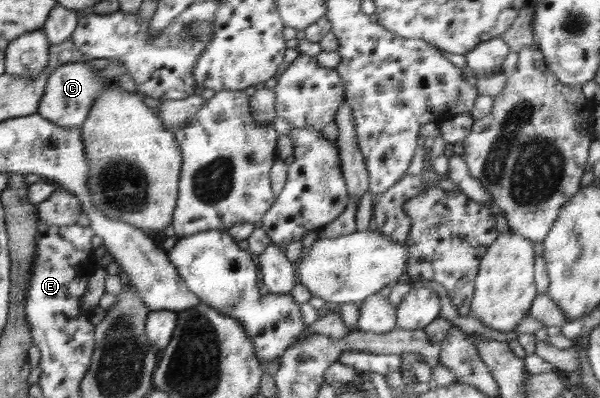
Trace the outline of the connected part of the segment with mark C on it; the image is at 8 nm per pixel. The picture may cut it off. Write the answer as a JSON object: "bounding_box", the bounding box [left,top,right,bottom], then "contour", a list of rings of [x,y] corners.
{"bounding_box":[36,61,115,127],"contour":[[[88,61],[65,64],[53,70],[48,76],[48,85],[44,91],[44,97],[40,101],[40,107],[36,111],[41,117],[56,122],[64,127],[80,127],[85,121],[91,106],[98,98],[100,91],[115,84],[115,80],[109,81],[99,77],[99,72],[89,66]]]}

